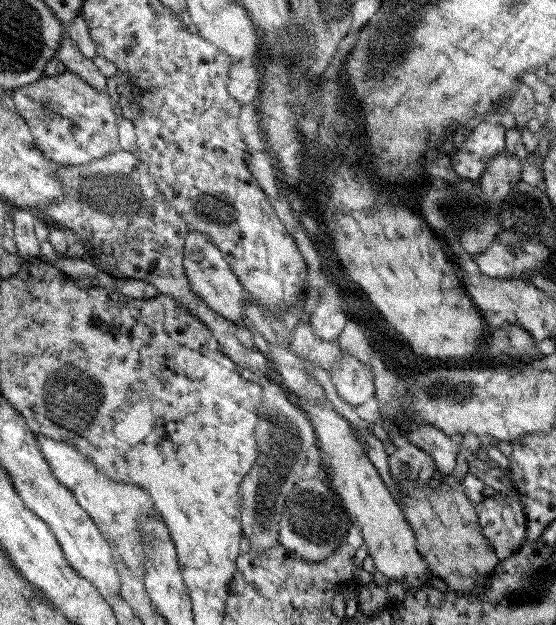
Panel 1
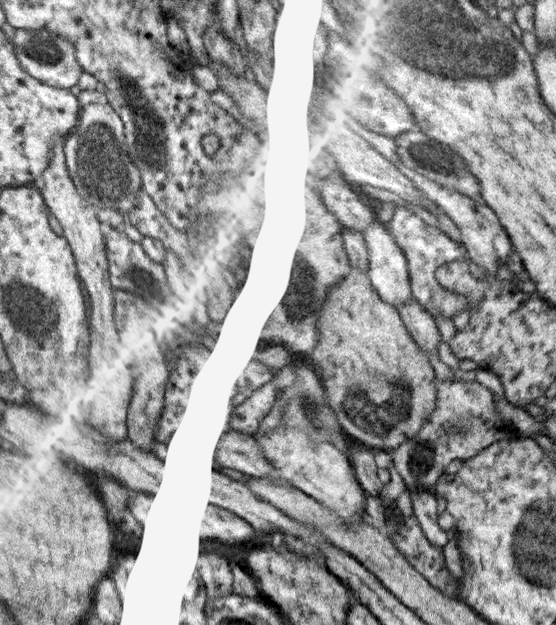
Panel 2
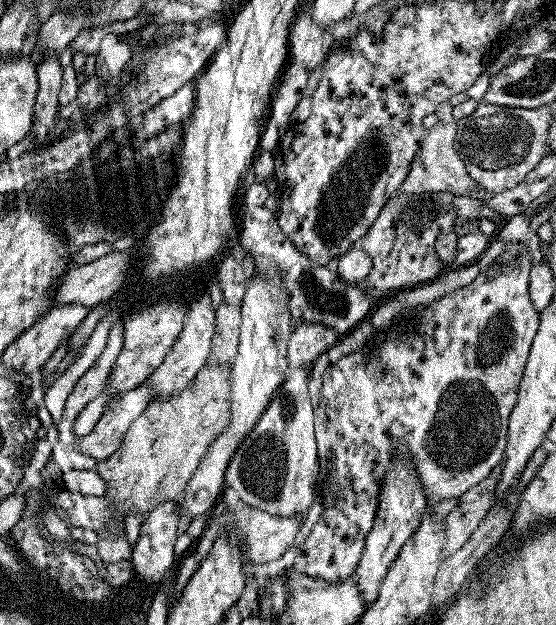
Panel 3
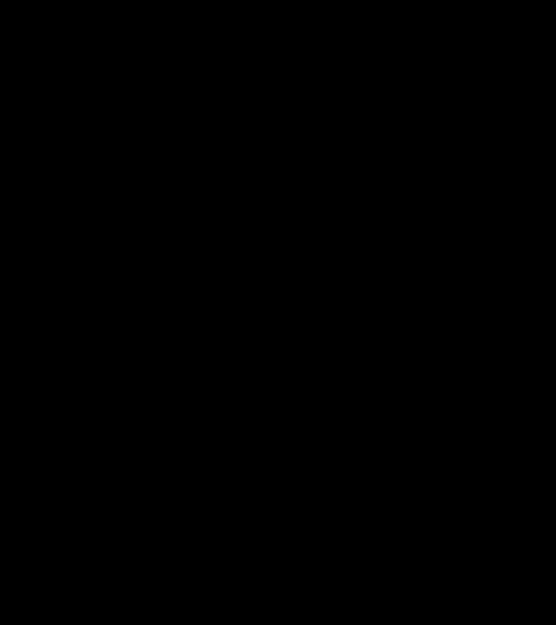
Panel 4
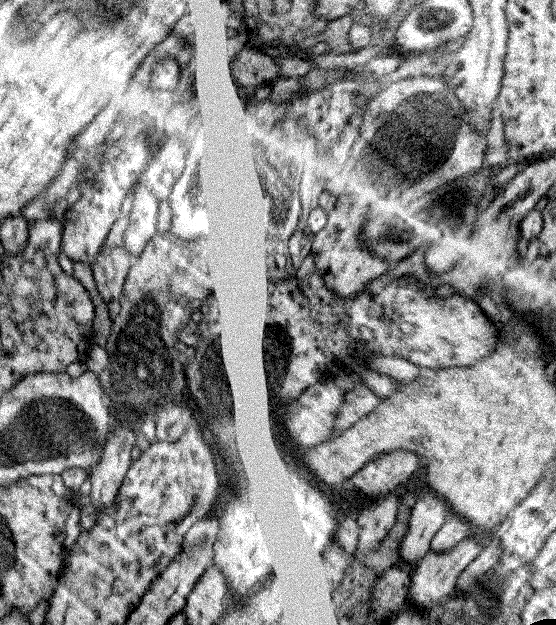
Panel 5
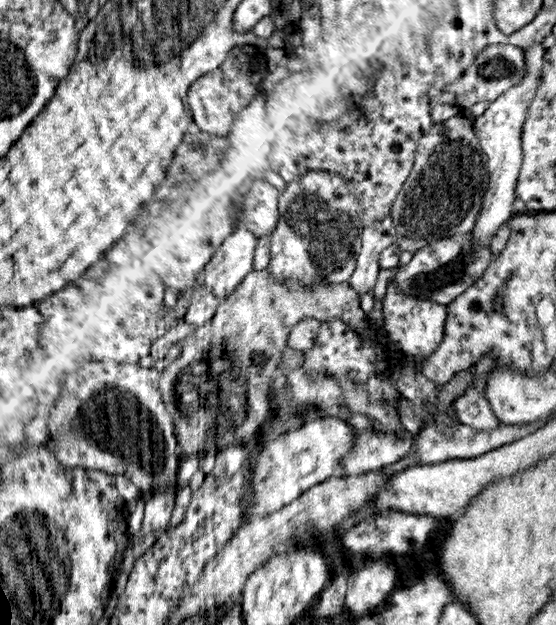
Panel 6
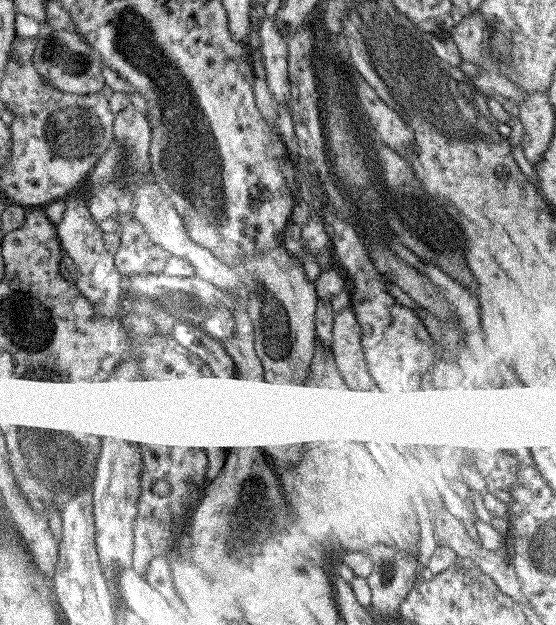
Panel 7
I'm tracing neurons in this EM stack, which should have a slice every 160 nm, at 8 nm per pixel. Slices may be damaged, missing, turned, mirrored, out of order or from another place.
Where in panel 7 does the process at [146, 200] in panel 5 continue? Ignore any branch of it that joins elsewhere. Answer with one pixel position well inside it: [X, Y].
[350, 358]

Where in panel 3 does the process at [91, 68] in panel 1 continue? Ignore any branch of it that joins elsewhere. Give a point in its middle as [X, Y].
[436, 169]

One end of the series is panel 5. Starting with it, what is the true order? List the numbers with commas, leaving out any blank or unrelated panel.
5, 6, 2, 7, 3, 1

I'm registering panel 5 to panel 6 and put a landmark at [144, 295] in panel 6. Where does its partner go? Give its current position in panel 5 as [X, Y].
[68, 291]

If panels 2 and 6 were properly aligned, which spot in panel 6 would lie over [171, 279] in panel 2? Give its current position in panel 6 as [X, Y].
[378, 286]

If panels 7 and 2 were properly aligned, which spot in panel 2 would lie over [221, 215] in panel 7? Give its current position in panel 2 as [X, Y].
[184, 200]

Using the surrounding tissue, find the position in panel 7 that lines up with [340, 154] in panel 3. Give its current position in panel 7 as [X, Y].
[221, 163]

